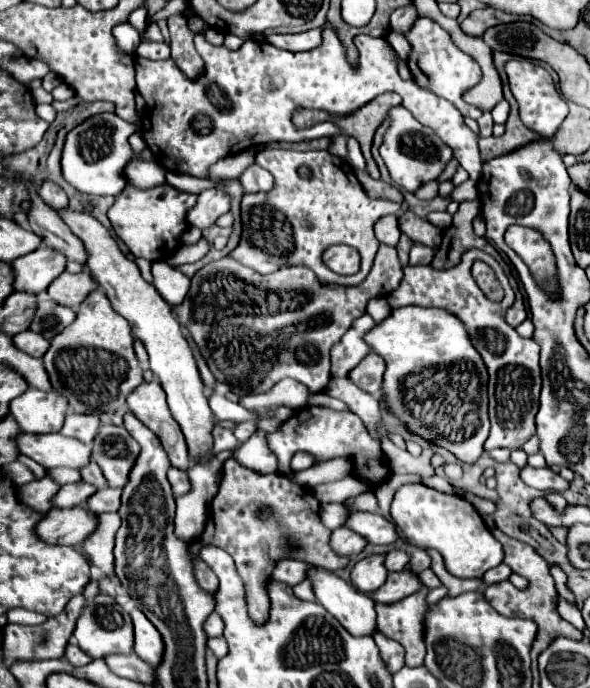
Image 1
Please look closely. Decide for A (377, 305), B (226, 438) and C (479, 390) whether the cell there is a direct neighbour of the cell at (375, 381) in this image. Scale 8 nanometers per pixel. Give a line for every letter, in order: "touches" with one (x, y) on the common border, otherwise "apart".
A: apart
B: apart
C: touches (384, 370)

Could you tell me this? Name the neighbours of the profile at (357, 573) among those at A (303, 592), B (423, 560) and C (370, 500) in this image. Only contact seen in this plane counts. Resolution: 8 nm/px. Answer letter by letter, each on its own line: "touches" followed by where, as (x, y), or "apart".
A: apart
B: apart
C: apart

